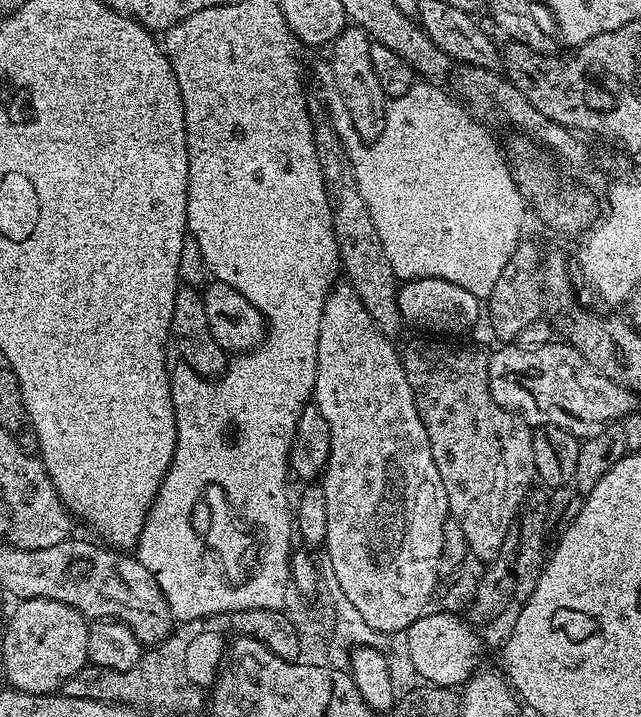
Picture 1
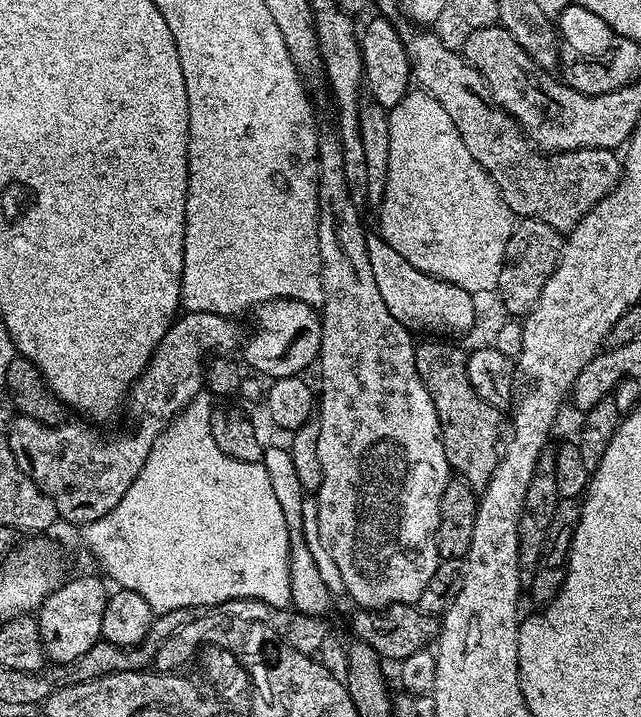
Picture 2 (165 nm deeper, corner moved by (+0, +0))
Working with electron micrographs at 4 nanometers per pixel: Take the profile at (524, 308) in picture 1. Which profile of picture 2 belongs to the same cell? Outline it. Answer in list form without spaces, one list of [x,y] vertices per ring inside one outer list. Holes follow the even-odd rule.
[[[521,219],[513,227],[510,242],[506,242],[506,254],[498,289],[498,295],[509,317],[523,318],[532,311],[532,307],[542,294],[542,286],[546,286],[550,274],[554,274],[554,270],[560,265],[564,241],[565,237],[555,228],[546,226],[546,222]]]

